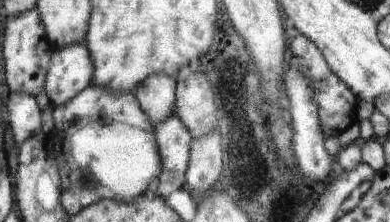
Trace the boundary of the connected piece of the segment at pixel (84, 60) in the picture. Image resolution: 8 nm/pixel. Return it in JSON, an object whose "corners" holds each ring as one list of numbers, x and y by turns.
{"corners":[[86,43,52,49,52,52,53,62,46,75,45,90,54,109,86,90,96,69]]}

